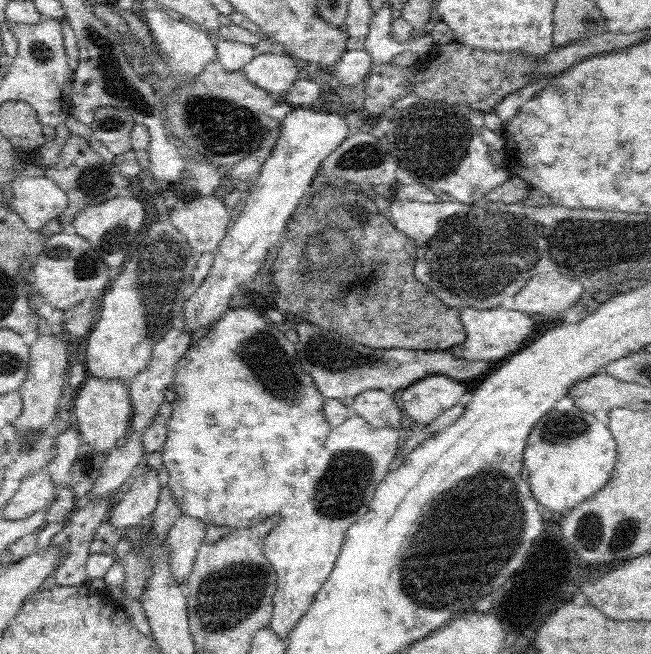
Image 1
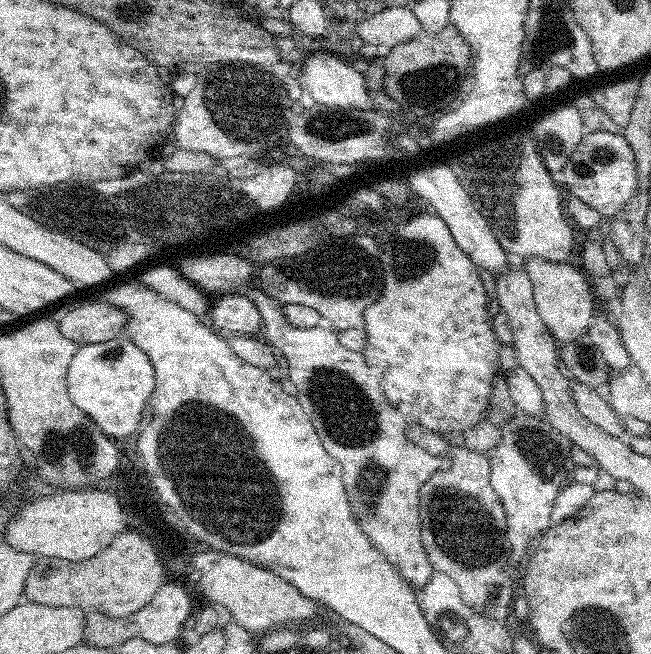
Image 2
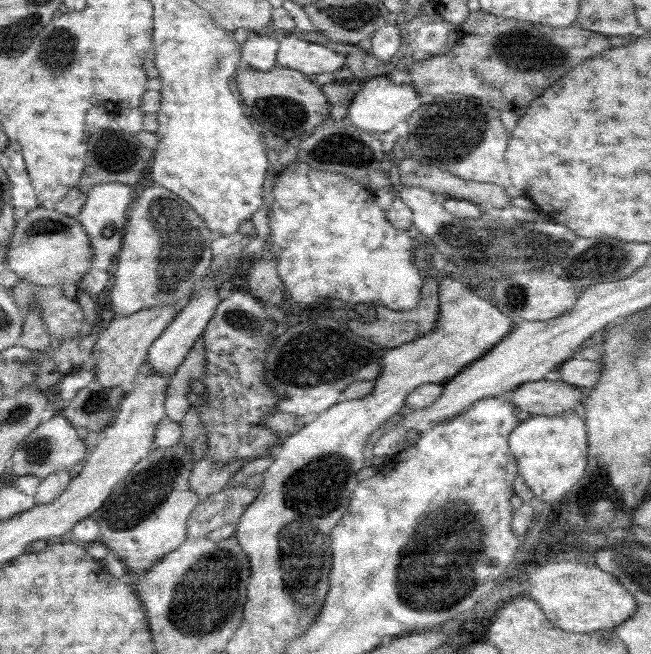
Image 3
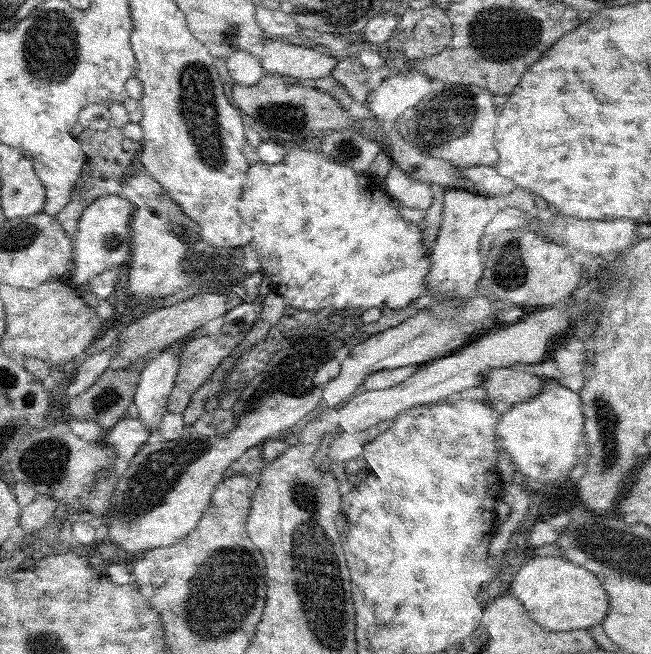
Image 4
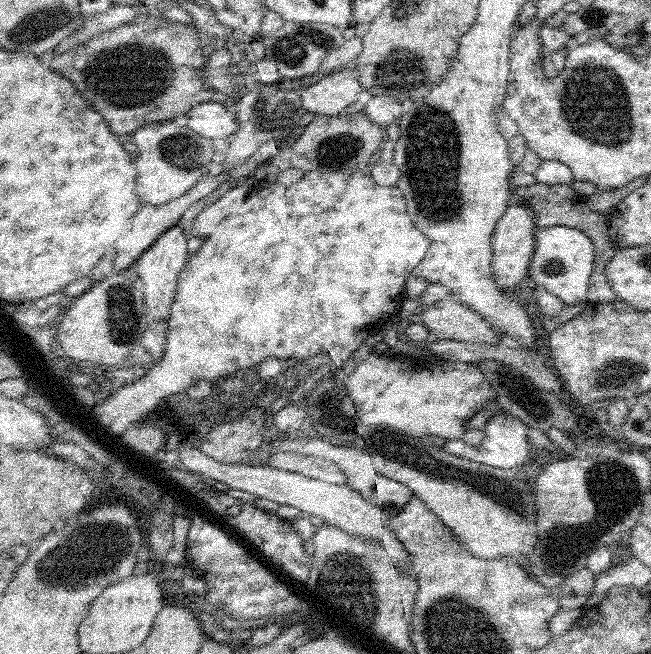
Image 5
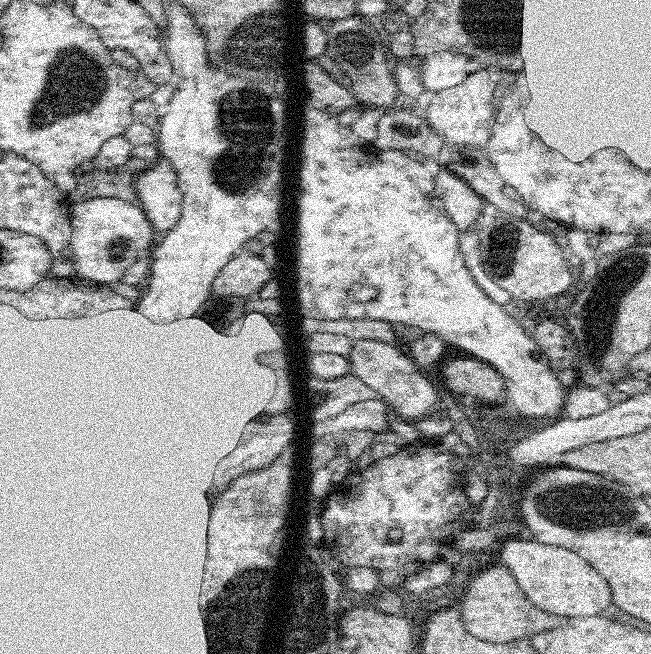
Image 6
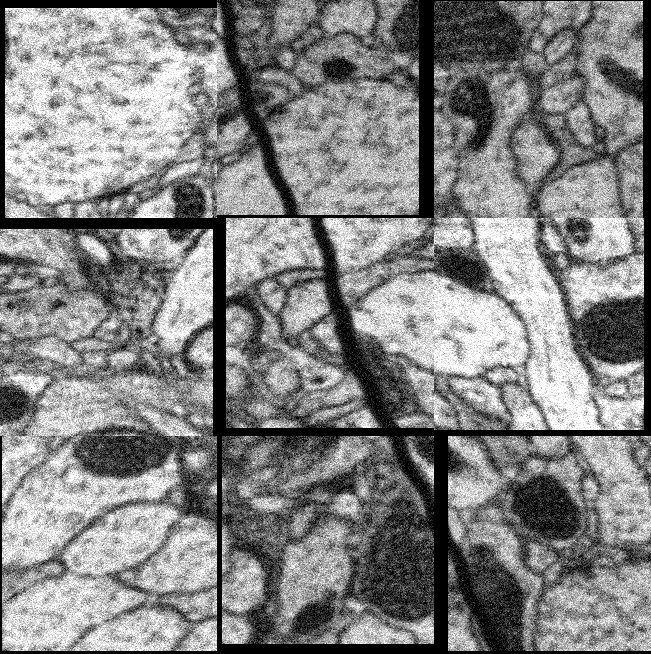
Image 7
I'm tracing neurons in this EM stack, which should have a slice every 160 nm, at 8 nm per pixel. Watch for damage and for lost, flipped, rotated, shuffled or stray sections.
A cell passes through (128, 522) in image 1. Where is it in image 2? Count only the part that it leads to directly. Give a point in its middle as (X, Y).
(526, 397)

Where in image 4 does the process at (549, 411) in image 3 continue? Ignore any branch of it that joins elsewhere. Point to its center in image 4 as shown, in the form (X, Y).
(507, 387)

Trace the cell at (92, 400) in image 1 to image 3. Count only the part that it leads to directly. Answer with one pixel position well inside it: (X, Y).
(120, 353)

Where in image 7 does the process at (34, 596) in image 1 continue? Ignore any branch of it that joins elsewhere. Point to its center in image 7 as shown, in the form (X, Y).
(626, 642)

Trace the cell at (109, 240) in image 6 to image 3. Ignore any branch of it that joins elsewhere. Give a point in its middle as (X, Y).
(105, 215)

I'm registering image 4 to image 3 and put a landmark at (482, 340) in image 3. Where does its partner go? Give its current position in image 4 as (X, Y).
(470, 327)

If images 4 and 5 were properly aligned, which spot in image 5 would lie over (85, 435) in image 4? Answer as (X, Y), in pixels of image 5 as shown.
(577, 458)

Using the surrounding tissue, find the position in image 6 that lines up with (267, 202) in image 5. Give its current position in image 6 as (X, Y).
(355, 171)

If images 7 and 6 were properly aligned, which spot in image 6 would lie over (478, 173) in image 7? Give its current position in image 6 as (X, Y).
(221, 197)

